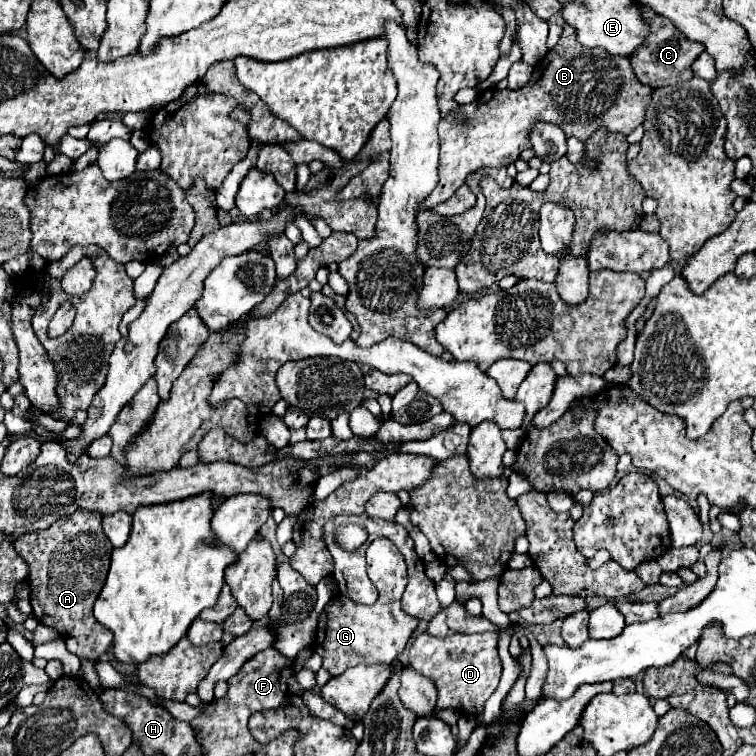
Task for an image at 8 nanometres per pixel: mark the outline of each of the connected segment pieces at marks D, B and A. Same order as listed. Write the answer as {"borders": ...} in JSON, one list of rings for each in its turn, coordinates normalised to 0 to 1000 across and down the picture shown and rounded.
{"borders":[[[[638,836],[638,839],[601,839],[593,844],[574,844],[569,839],[556,839],[545,849],[540,860],[542,884],[569,897],[579,913],[579,929],[574,937],[574,947],[582,939],[601,939],[608,947],[632,950],[640,942],[640,929],[659,910],[664,876],[659,868],[659,839]]],[[[746,34],[738,58],[709,85],[701,108],[688,119],[640,119],[635,127],[608,140],[585,156],[579,167],[582,180],[582,222],[579,246],[553,270],[553,280],[590,267],[601,254],[616,243],[619,230],[635,222],[672,220],[683,214],[693,198],[693,180],[698,180],[706,159],[722,159],[746,172],[749,180],[775,185],[791,167],[831,180],[852,161],[854,143],[862,130],[862,116],[844,108],[833,82],[825,74],[810,74],[794,63],[772,63],[759,53],[759,40]]],[[[103,675],[93,683],[82,683],[61,701],[29,706],[16,717],[19,728],[37,746],[34,770],[40,775],[40,796],[48,820],[58,828],[69,828],[79,841],[95,841],[108,852],[108,866],[102,866],[108,877],[108,897],[127,915],[132,915],[127,873],[148,852],[148,836],[130,825],[122,812],[122,802],[140,767],[148,733],[148,720],[135,704],[132,690],[135,685],[106,685]]]]}

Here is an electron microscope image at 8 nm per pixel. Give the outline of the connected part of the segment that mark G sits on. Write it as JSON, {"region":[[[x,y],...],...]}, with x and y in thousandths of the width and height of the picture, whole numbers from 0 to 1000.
{"region":[[[497,712],[484,728],[484,741],[487,762],[492,769],[500,769],[500,794],[492,802],[484,802],[466,796],[458,788],[442,788],[421,815],[421,833],[413,857],[429,870],[426,884],[439,894],[474,878],[516,878],[534,860],[553,825],[553,820],[534,812],[529,804],[537,746],[521,717],[513,712]]]}

